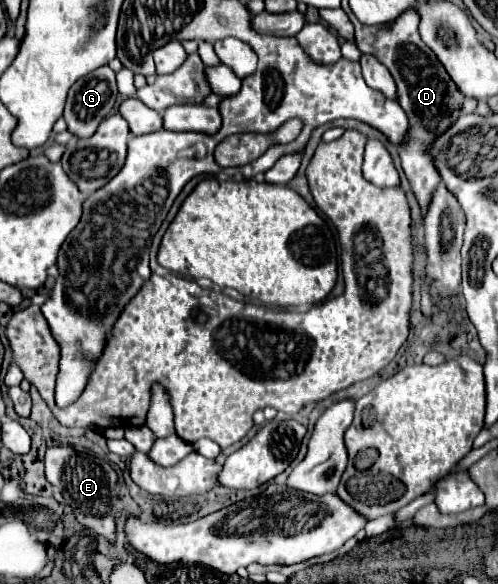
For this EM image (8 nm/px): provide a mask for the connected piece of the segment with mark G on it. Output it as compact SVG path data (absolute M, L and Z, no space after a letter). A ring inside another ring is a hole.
M103 65L95 71L91 71L89 75L77 79L71 85L67 103L65 103L63 117L67 121L67 129L77 137L91 137L95 133L95 129L99 127L99 123L113 111L115 99L117 99L117 81L115 81L115 73L109 65Z

